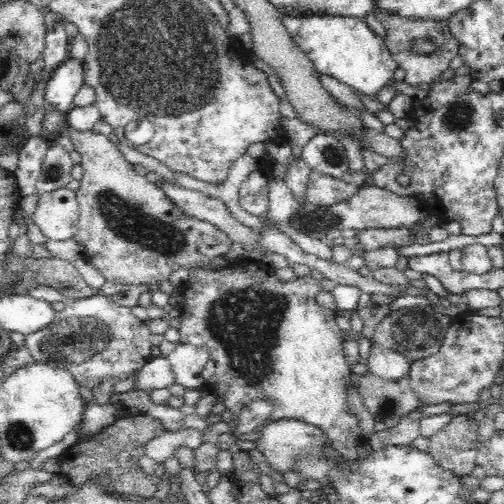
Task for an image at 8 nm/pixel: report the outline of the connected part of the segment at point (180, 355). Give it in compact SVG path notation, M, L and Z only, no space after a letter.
M177 343L174 351L166 358L170 361L174 378L186 390L206 388L205 380L201 377L206 362L208 351L192 344Z

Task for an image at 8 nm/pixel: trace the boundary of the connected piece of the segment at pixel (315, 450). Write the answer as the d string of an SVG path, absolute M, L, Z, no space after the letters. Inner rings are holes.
M296 420L269 421L260 430L261 436L255 441L257 449L271 468L281 473L290 472L301 453L322 456L324 448L330 446L322 429Z

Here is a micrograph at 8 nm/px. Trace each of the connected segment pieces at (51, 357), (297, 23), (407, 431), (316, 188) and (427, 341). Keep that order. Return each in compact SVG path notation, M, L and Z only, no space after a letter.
M98 292L88 298L67 300L62 311L55 311L55 319L50 326L25 337L25 348L30 351L35 362L65 368L78 383L92 390L102 380L126 380L150 361L150 350L153 347L150 336L152 332L146 322L134 316L131 308L120 306L111 297Z
M288 15L282 19L283 25L290 33L292 40L300 50L313 62L318 73L324 73L340 81L345 86L352 86L358 92L364 92L376 98L376 92L386 86L393 78L393 72L399 65L398 60L392 56L383 39L368 27L365 19L354 17L341 17L340 15L310 15L308 18L296 18Z
M420 404L417 408L400 418L400 422L396 426L388 428L384 431L376 431L367 438L372 451L380 450L387 446L406 446L418 436L421 416L425 408L421 408Z
M311 171L308 180L308 201L320 207L334 206L350 200L352 194L356 194L362 187Z
M422 305L422 310L420 306L393 310L374 327L372 342L403 354L410 362L417 361L438 352L451 325L451 319L448 315L433 310L433 307L428 308L428 305Z

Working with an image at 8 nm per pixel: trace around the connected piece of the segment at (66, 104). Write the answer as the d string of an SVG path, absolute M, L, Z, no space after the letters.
M68 58L50 74L44 89L44 102L54 110L67 113L75 106L75 94L83 84L83 61Z

